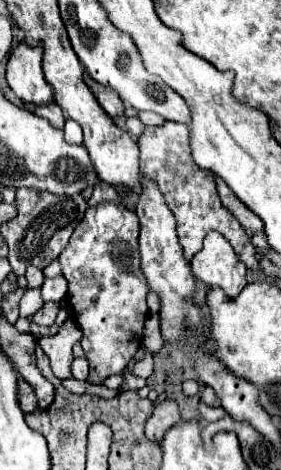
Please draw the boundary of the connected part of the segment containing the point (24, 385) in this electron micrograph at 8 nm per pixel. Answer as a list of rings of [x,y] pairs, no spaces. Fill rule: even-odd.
[[[19,379],[19,403],[21,403],[21,407],[23,407],[25,413],[33,413],[33,411],[37,409],[35,391],[33,391],[33,387],[31,387],[27,381],[23,381],[23,379]]]

